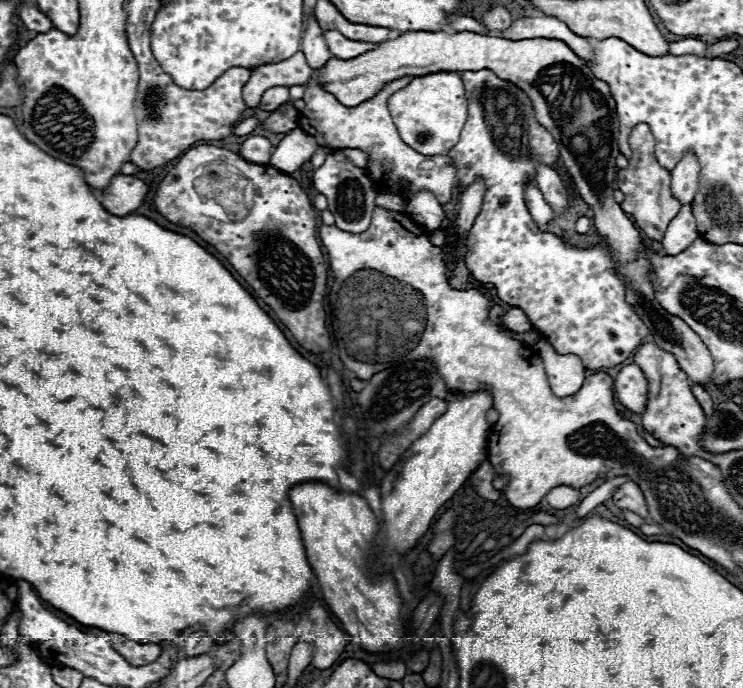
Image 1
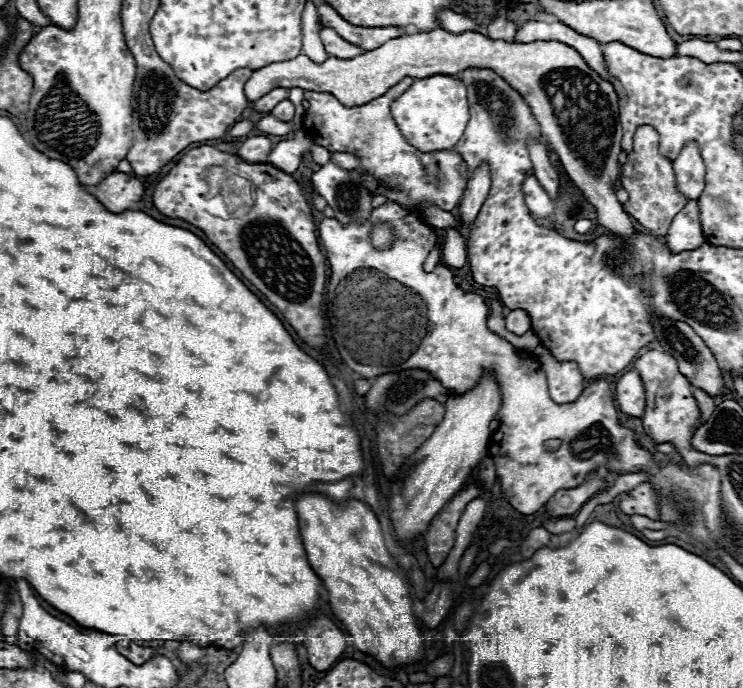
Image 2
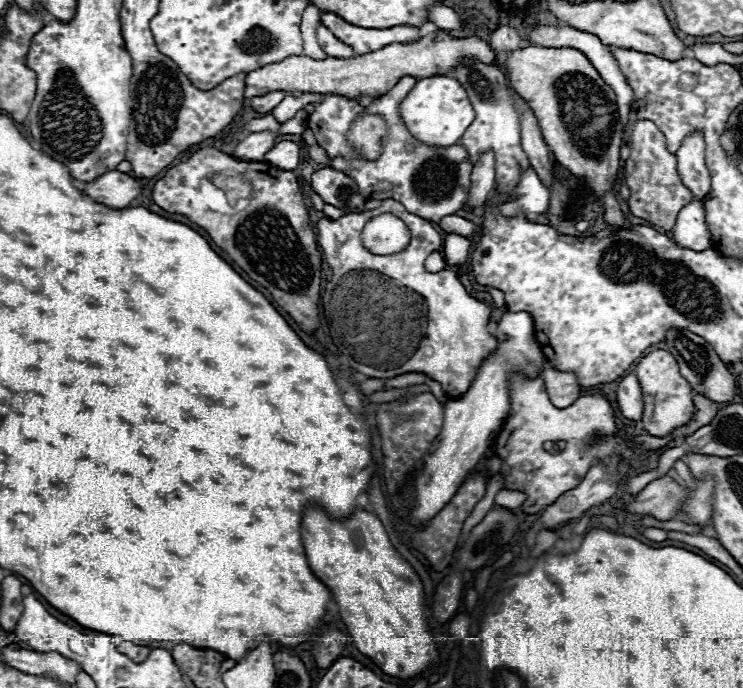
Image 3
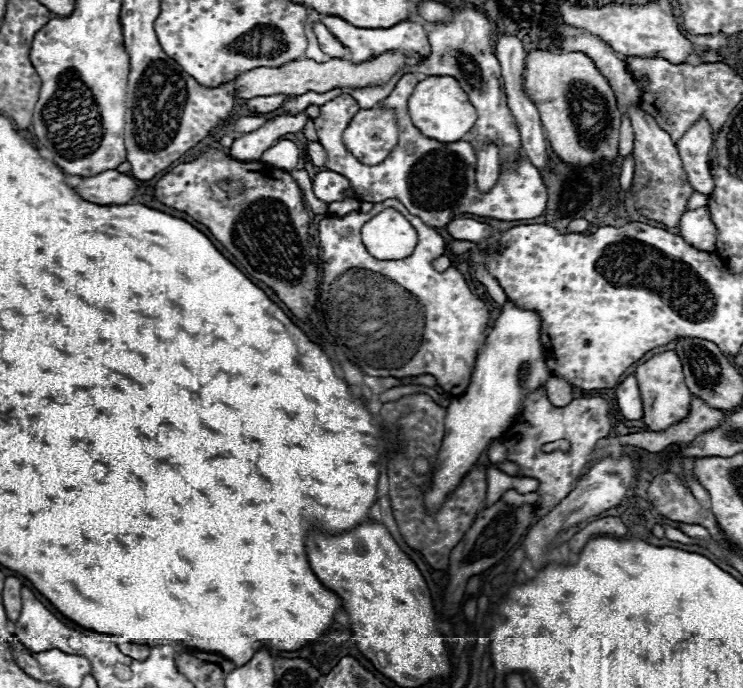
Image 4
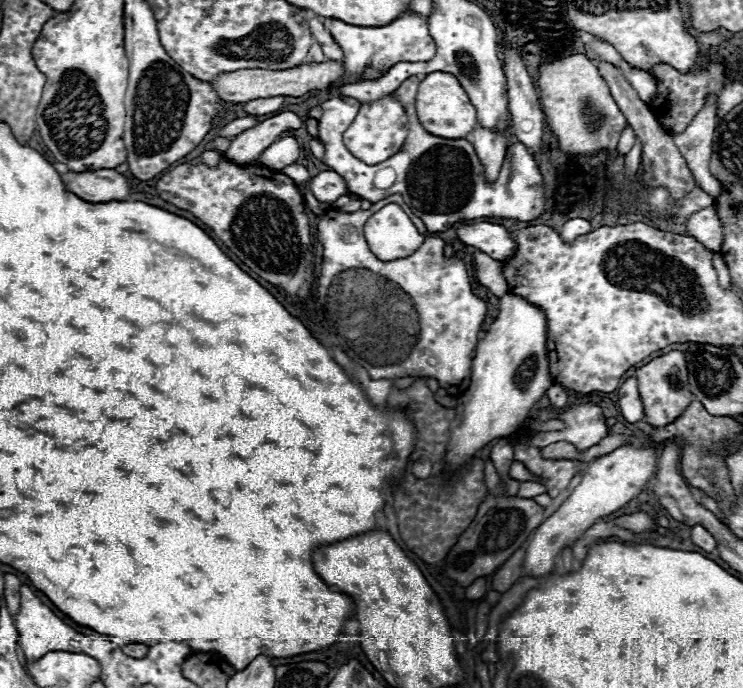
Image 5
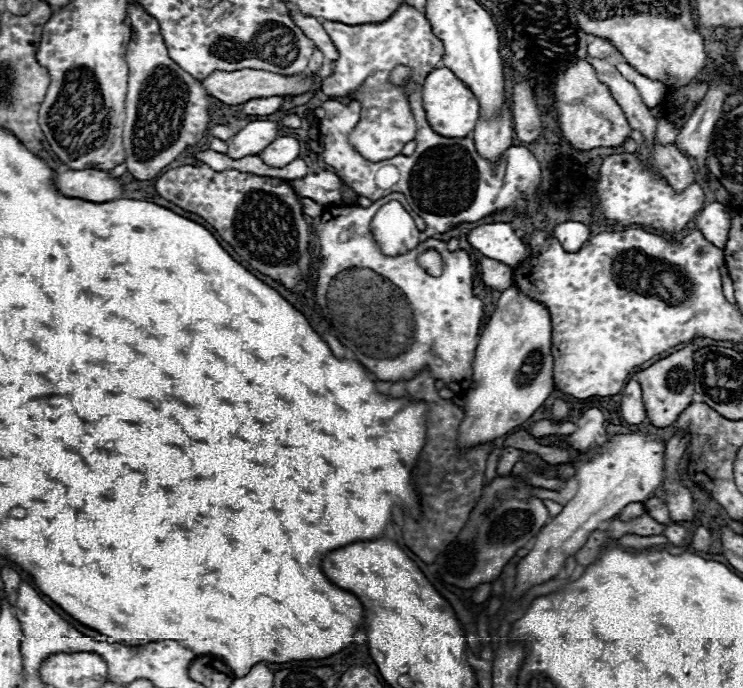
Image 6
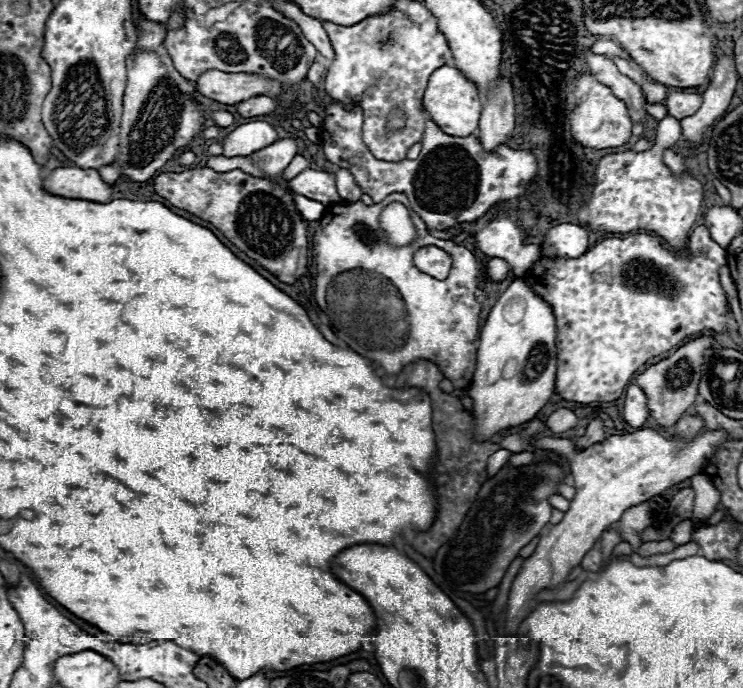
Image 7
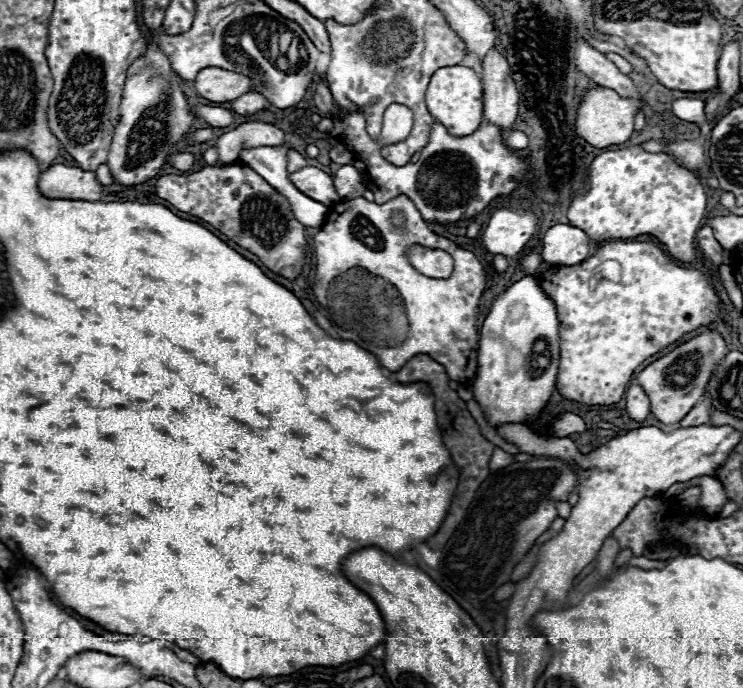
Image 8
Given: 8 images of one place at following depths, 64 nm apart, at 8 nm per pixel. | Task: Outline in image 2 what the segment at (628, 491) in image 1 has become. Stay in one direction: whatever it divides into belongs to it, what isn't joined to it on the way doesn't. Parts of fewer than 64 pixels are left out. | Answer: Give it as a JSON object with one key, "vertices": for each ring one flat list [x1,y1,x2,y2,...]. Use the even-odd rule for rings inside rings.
{"vertices":[[640,484,634,490,620,494,618,496,618,508,624,514,640,514,640,516,648,516,650,520,658,518,656,498,654,498,650,484]]}

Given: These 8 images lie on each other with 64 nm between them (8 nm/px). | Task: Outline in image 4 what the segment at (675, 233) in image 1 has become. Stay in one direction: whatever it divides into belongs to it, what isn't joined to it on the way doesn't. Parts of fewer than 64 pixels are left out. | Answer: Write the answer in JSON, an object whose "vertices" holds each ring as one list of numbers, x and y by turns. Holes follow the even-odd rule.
{"vertices":[[708,208,686,210,680,218,680,236,698,250,714,252,716,228,710,220]]}

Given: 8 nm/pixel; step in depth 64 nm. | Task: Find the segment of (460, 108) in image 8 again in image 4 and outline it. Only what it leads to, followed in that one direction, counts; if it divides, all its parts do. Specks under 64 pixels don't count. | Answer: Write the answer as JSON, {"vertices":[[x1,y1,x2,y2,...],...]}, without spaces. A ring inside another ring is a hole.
{"vertices":[[428,76,420,80,408,100,408,114,412,124,420,130,420,134,440,140,440,142,458,142,476,122,476,110,468,102,466,92,452,76]]}

